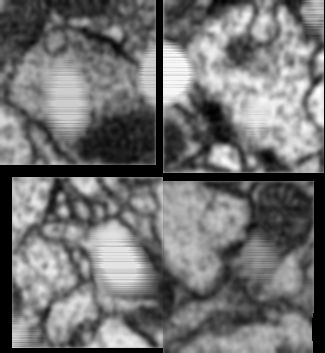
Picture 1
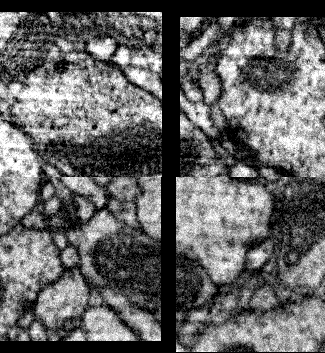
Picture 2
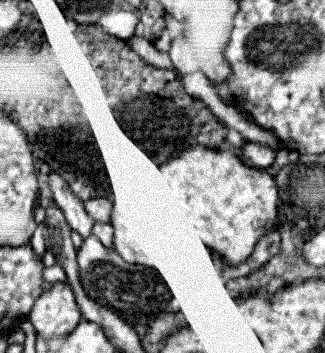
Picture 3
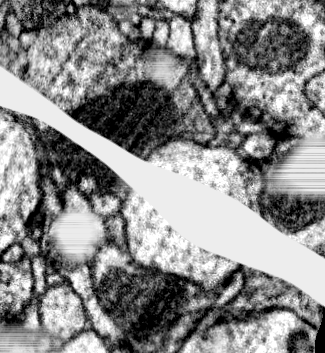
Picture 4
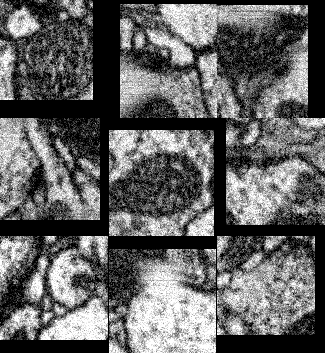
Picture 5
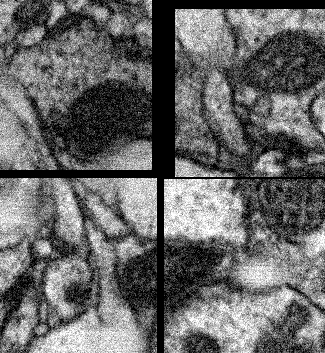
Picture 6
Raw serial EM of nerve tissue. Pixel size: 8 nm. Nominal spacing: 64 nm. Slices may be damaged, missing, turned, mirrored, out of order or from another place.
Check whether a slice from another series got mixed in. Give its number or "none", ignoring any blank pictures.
none

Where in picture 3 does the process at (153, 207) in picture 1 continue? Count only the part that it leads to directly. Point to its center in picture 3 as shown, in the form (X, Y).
(99, 211)

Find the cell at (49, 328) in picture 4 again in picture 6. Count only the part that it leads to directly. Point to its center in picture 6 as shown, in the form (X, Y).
(66, 282)

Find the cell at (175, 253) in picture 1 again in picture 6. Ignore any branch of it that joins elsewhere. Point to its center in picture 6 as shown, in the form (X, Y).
(168, 196)

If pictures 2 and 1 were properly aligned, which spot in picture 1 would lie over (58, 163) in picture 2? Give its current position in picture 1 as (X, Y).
(52, 139)

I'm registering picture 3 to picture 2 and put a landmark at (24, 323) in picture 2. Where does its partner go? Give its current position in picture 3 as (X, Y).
(15, 343)

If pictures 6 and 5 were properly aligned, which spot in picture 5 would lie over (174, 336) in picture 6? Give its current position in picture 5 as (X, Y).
(263, 103)

